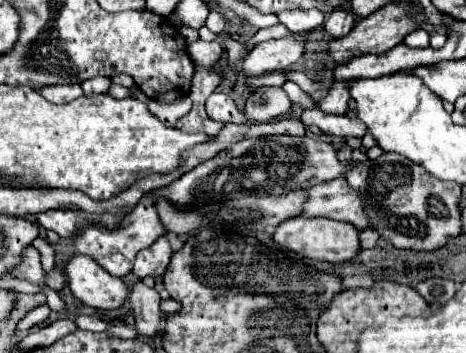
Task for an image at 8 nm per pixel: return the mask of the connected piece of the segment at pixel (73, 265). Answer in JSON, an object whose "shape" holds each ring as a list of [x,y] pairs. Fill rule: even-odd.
{"shape":[[[70,255],[64,263],[64,275],[72,295],[88,307],[118,309],[126,299],[124,281],[108,275],[88,255]]]}

